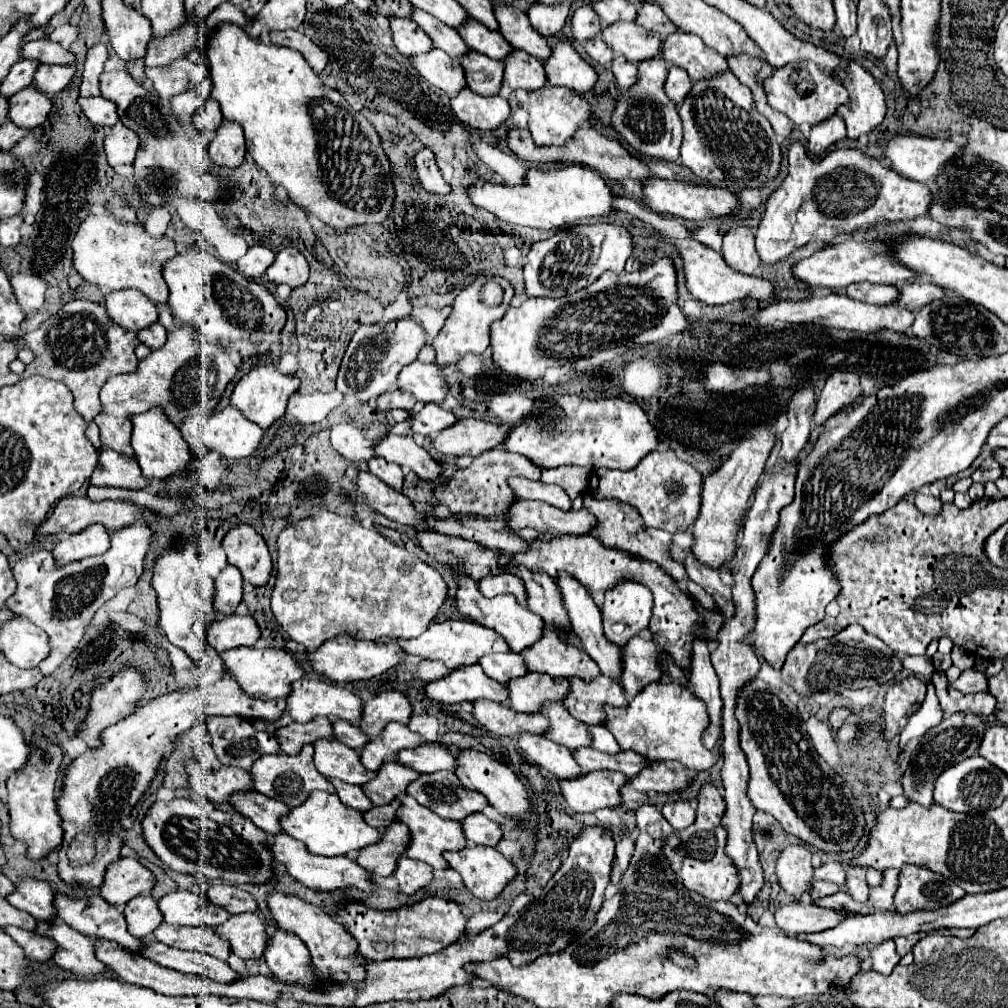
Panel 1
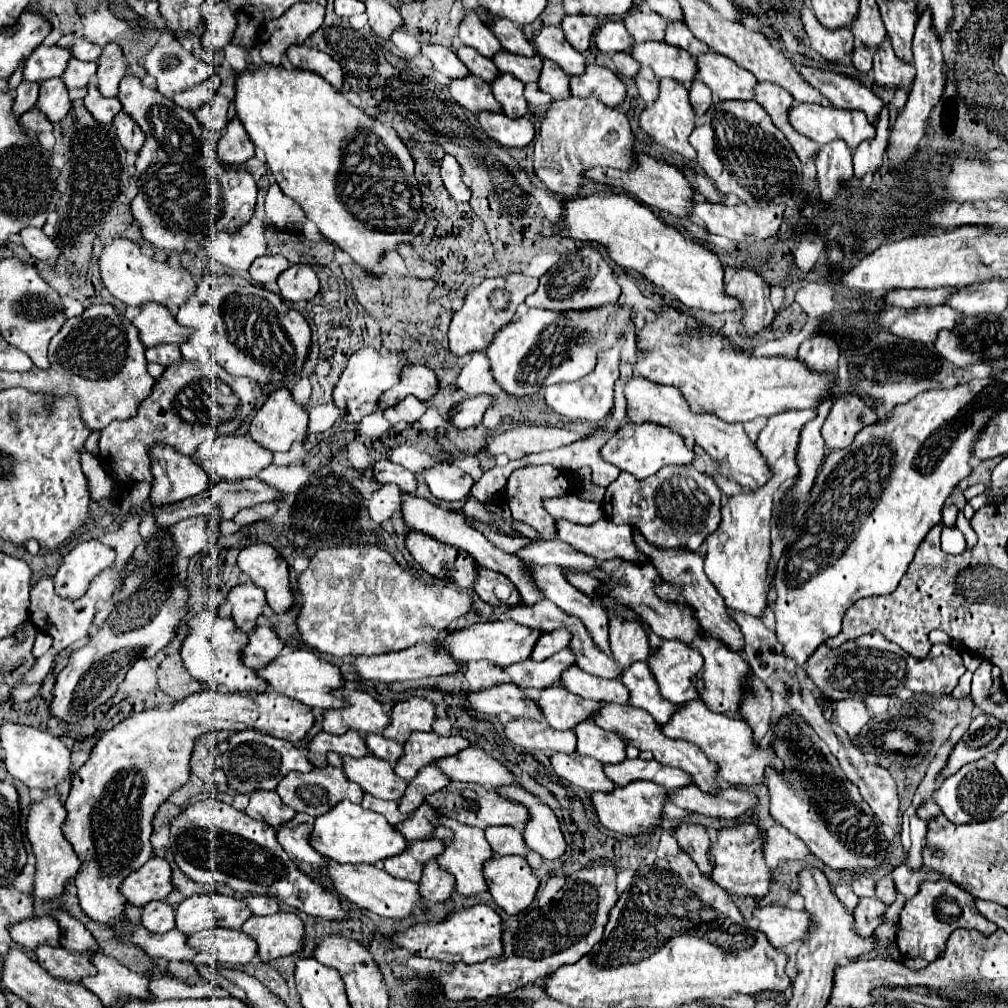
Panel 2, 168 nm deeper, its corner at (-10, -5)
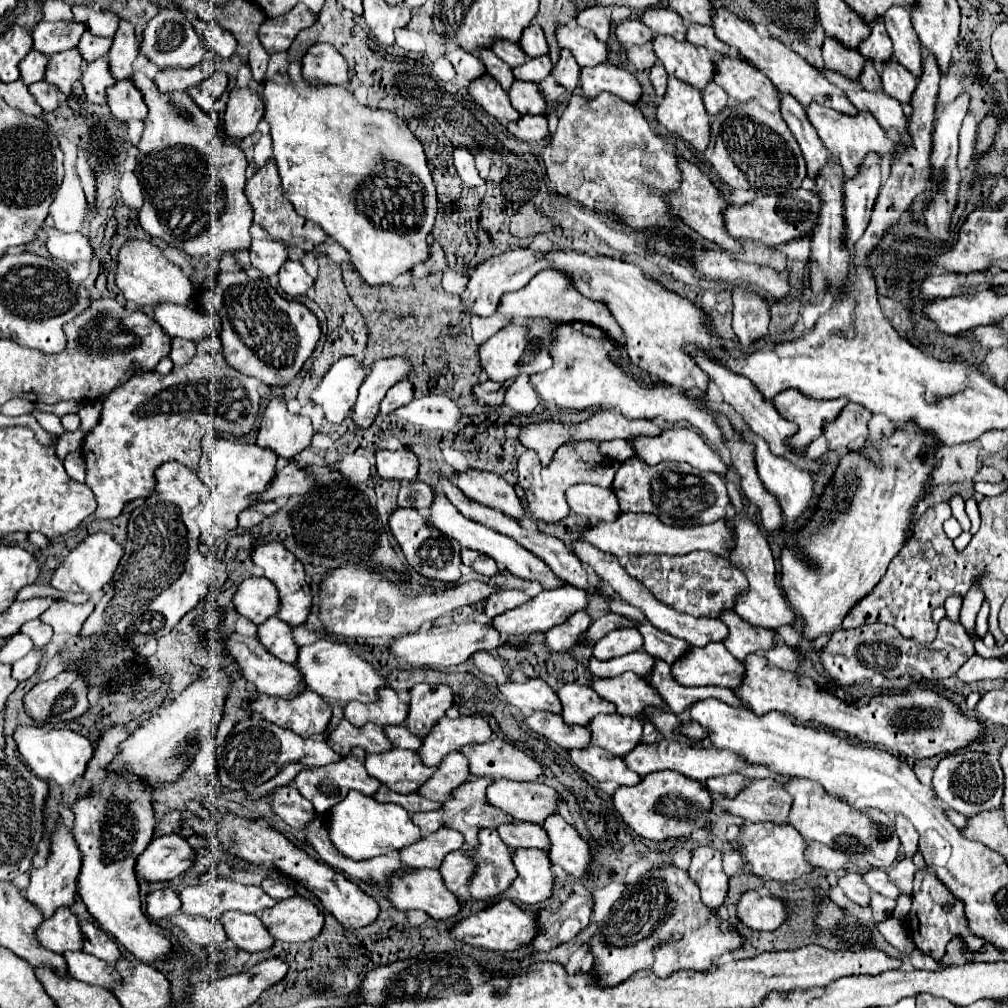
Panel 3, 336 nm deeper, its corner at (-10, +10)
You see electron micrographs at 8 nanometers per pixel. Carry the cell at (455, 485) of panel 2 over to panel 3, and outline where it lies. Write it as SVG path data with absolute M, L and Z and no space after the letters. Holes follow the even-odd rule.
M470 468L466 472L456 472L456 486L472 500L486 504L490 508L500 508L506 516L522 520L524 508L514 488L494 472Z

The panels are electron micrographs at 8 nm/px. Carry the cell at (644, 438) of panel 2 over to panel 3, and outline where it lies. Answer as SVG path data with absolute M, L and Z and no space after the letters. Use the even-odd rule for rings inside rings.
M664 428L660 436L638 436L634 440L628 440L628 444L636 452L636 456L650 466L654 466L658 462L674 460L674 462L688 462L694 468L716 472L720 476L724 476L724 472L726 472L726 464L722 462L722 458L700 438L700 434L696 430L690 430L690 428Z

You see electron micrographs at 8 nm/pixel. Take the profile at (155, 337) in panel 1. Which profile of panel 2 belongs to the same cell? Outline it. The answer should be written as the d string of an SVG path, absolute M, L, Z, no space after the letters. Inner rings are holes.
M160 345L160 347L146 349L146 359L152 363L160 363L162 367L168 367L170 363L176 363L178 359L182 359L182 355L178 345Z

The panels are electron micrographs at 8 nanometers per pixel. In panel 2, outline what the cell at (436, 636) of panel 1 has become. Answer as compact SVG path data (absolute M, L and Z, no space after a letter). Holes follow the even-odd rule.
M492 621L492 623L476 623L470 625L468 629L456 631L452 635L448 635L444 641L440 641L442 647L446 647L454 659L468 663L468 661L492 661L500 667L508 667L512 663L518 663L522 659L528 659L532 655L534 643L540 639L540 635L544 635L542 629L532 629L526 625L518 625L514 621Z

